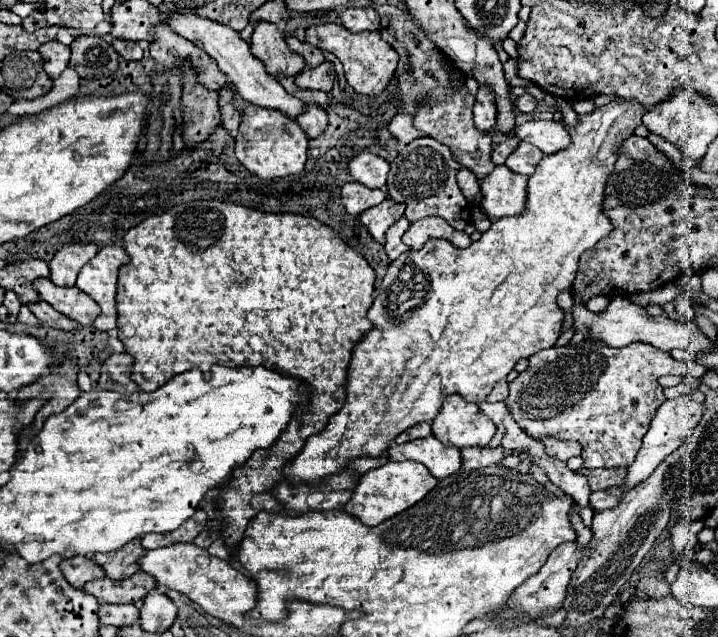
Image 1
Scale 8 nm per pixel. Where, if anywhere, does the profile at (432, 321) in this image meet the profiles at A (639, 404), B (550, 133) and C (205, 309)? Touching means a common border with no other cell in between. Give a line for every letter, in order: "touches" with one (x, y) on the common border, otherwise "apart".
A: touches (540, 350)
B: touches (566, 147)
C: touches (362, 337)

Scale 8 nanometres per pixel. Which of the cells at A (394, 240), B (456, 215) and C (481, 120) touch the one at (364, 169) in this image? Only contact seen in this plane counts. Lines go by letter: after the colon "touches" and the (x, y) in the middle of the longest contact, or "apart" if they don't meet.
A: apart
B: touches (387, 176)
C: apart

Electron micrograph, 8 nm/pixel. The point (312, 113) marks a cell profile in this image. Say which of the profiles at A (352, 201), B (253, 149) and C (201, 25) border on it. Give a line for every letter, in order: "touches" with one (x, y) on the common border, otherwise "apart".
A: apart
B: touches (302, 128)
C: touches (300, 111)

